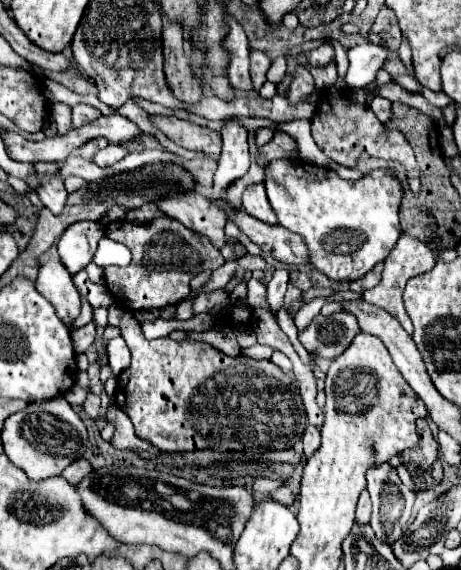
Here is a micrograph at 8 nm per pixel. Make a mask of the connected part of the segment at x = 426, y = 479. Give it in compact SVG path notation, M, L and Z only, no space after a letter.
M418 418L416 428L420 436L418 446L414 446L412 450L404 450L400 456L416 484L414 492L422 492L430 490L434 484L440 484L444 470L438 456L438 444L428 428L428 422L424 418Z

